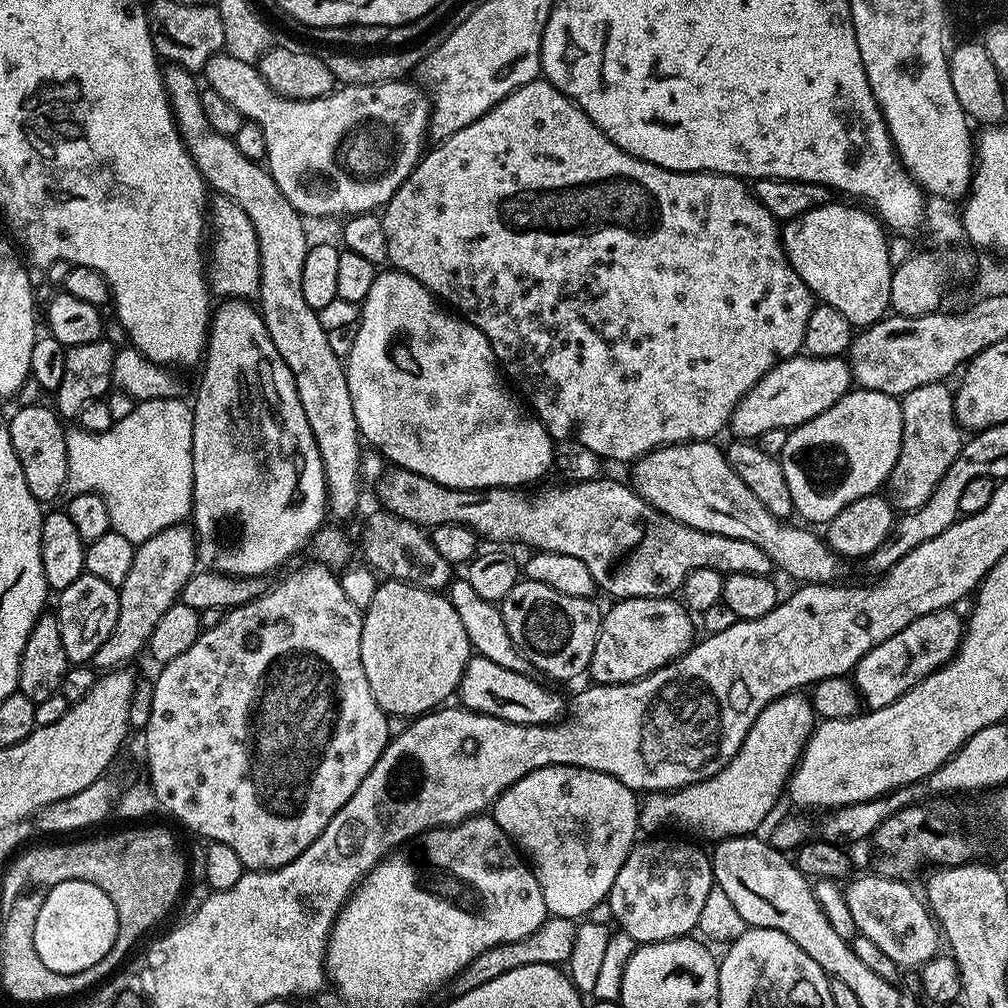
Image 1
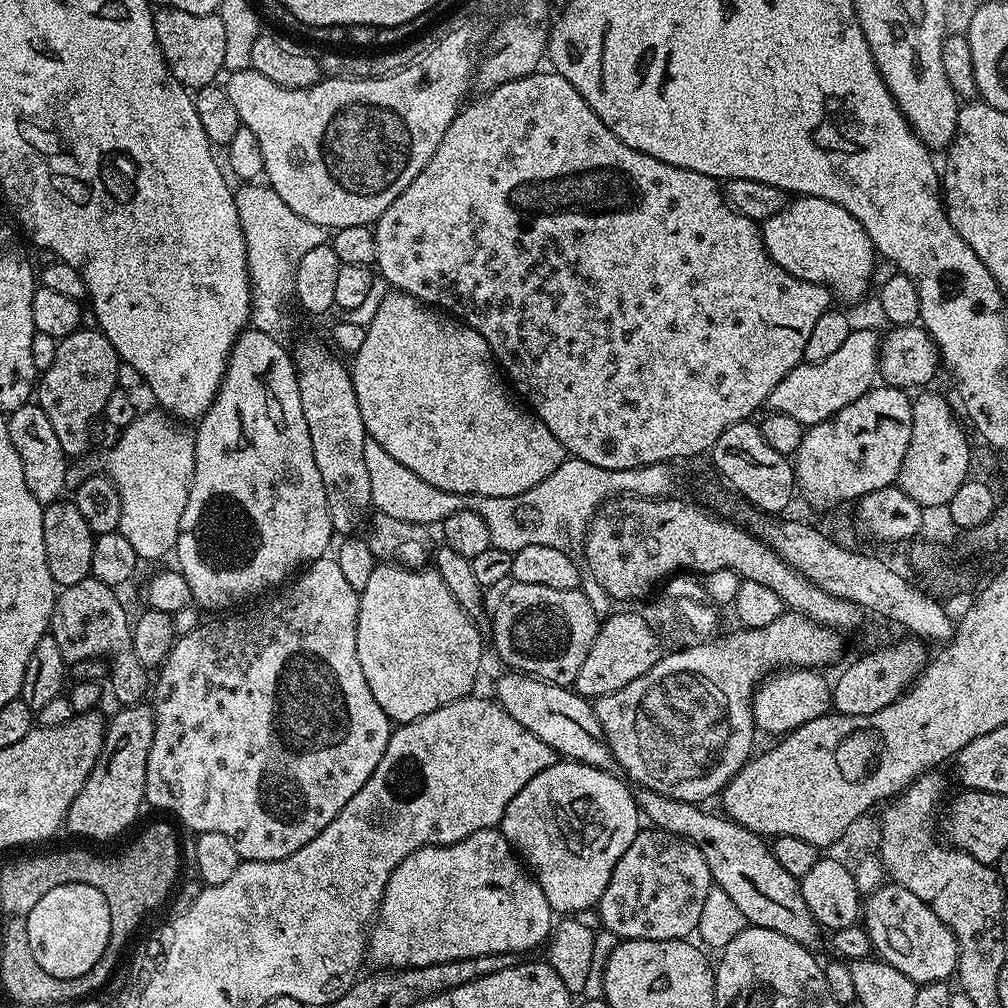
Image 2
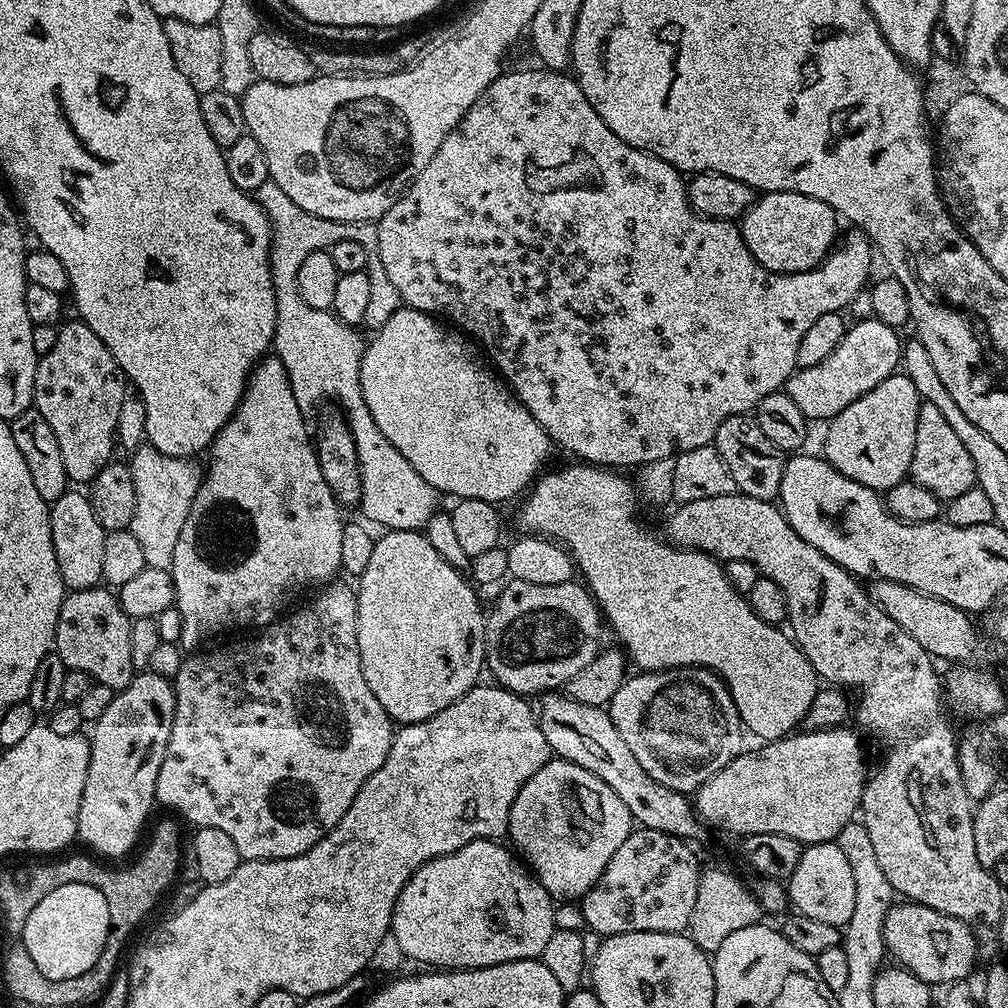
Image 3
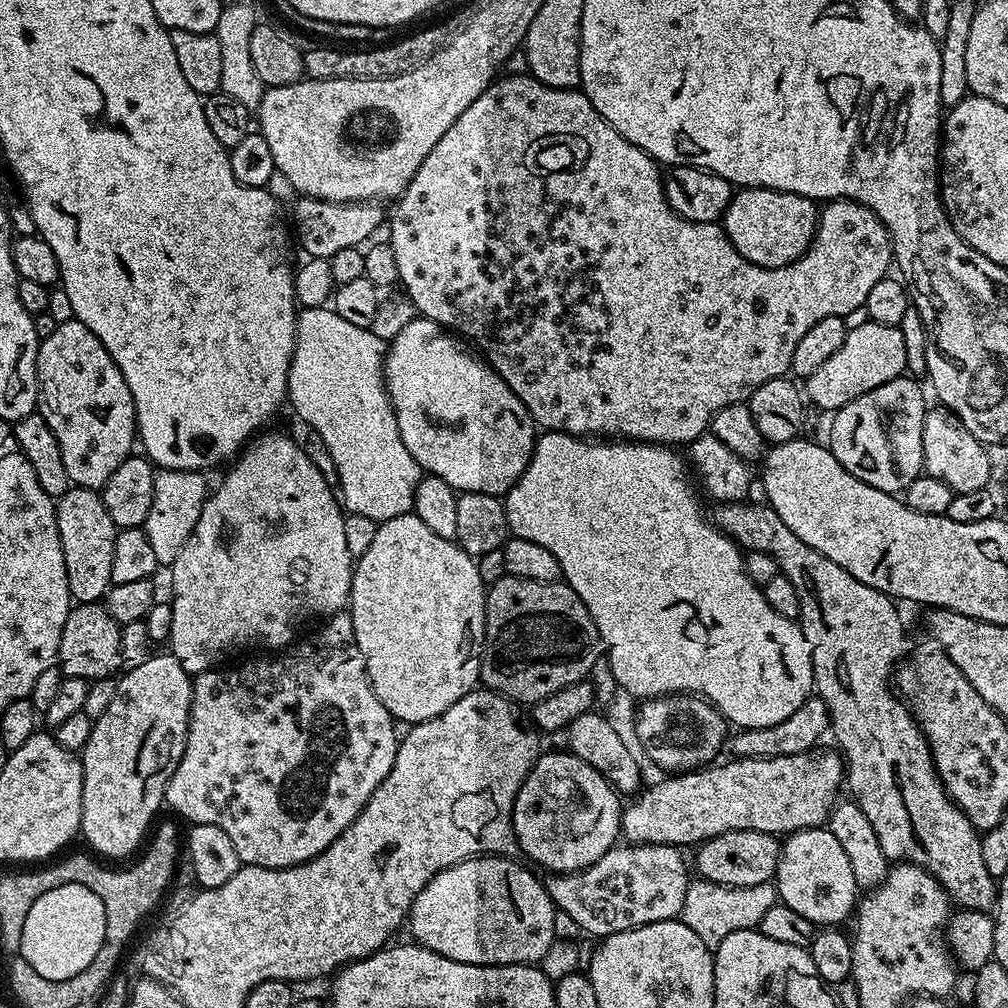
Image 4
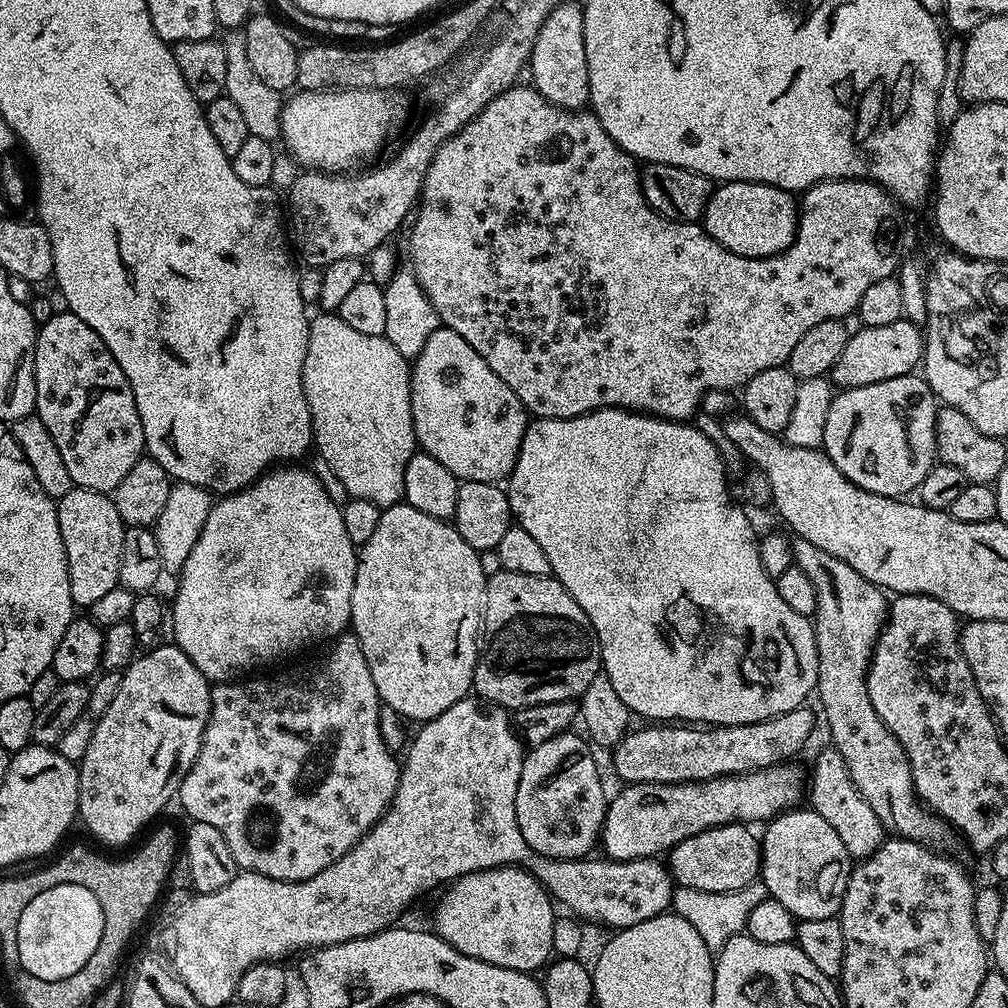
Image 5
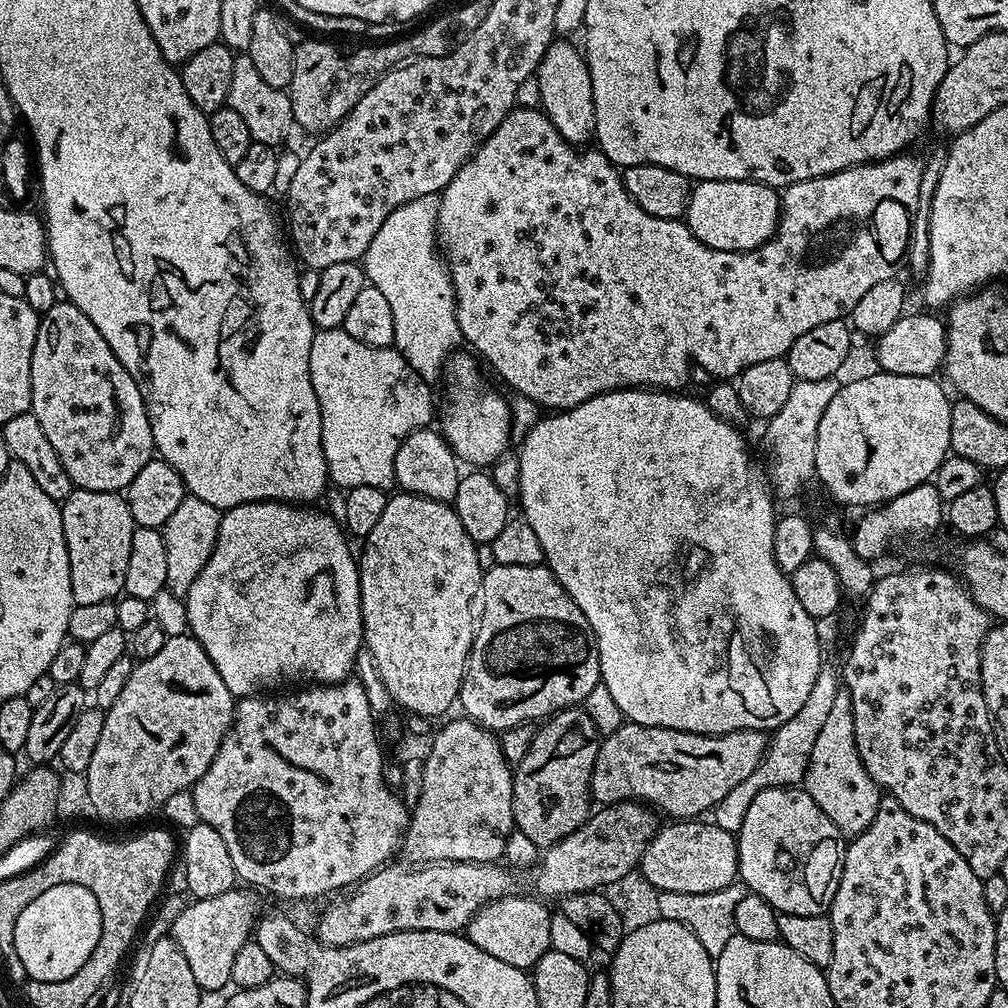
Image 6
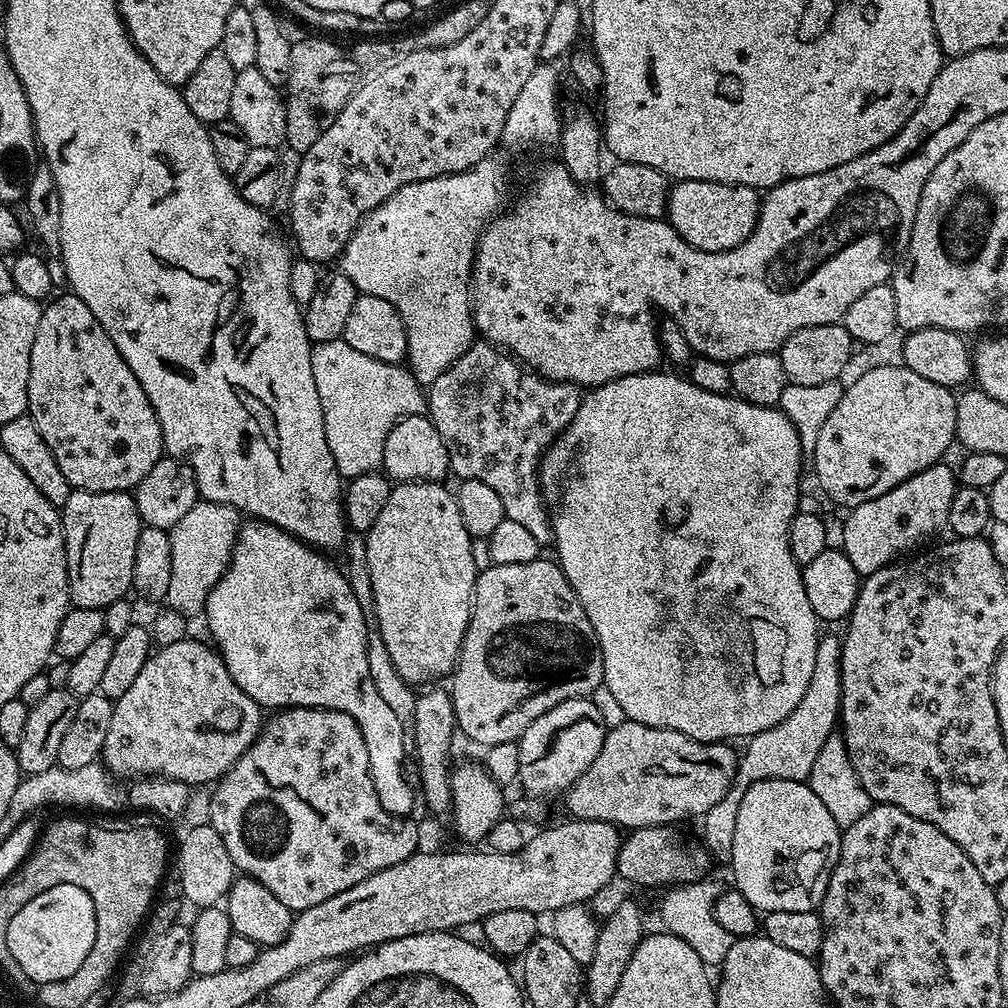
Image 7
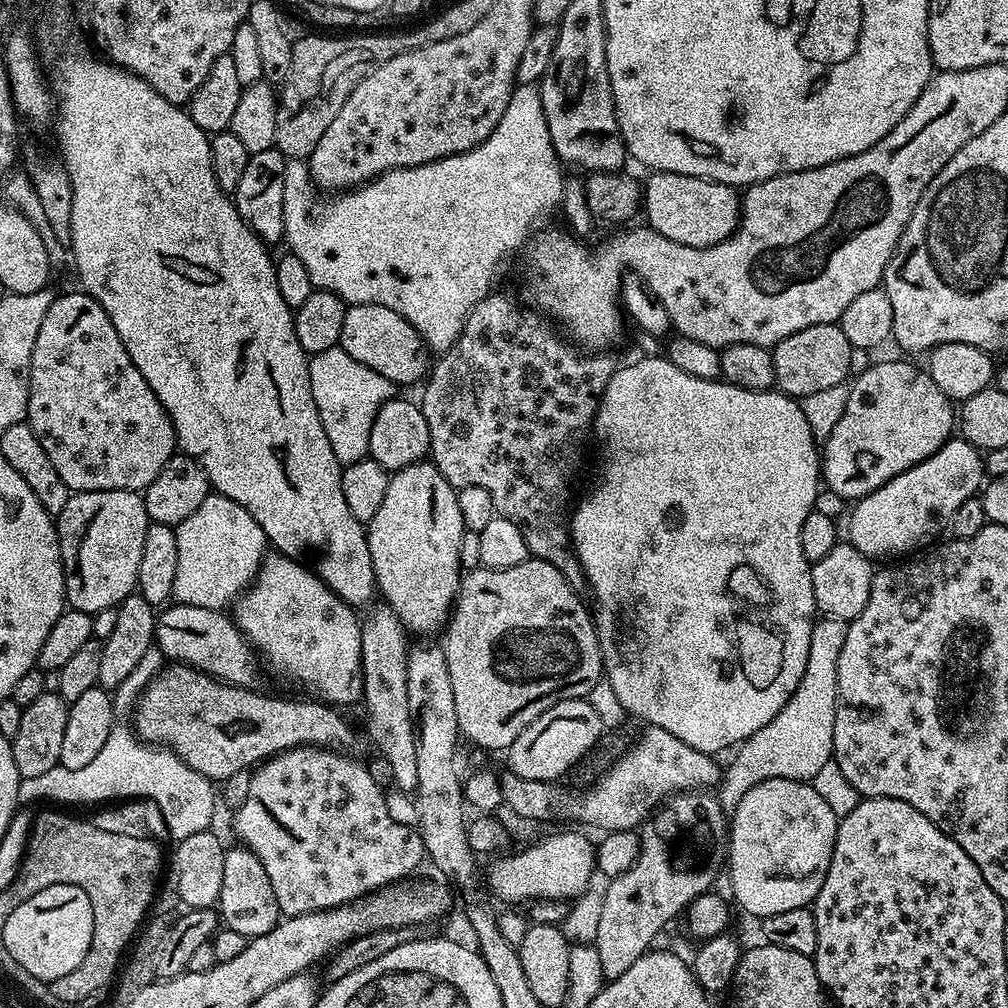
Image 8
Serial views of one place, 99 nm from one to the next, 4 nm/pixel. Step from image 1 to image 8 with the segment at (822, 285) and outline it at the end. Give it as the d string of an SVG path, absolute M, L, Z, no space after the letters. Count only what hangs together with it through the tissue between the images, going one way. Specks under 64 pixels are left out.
M652 172L649 175L649 180L646 179L642 184L642 192L646 197L646 203L642 208L642 216L645 216L647 227L653 228L658 236L665 236L667 240L673 240L678 242L682 246L687 248L709 248L714 246L718 242L723 240L729 240L736 231L736 227L740 224L740 205L742 203L741 197L738 195L737 189L731 184L718 184L710 180L703 180L702 178L694 178L693 176L687 176L686 174L674 174L673 172Z

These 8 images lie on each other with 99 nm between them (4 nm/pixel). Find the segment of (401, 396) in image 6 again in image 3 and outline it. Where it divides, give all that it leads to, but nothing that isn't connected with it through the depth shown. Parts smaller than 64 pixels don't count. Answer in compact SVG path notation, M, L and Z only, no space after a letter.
M268 179L258 186L254 193L255 200L262 206L265 218L271 225L272 247L268 254L268 265L272 271L273 292L276 295L276 339L274 341L275 355L280 357L282 366L290 378L290 386L294 394L294 402L298 402L301 412L308 414L315 404L320 404L323 400L337 400L343 415L346 417L348 428L352 432L354 446L357 447L358 462L361 470L361 498L358 503L359 510L364 511L365 521L373 520L376 524L381 524L384 530L410 530L419 532L430 522L430 518L441 507L441 493L437 492L390 442L386 442L386 434L378 430L378 422L370 414L366 406L366 398L362 394L360 385L360 367L364 357L365 341L360 341L360 336L355 327L343 324L329 310L314 310L314 306L306 306L298 294L298 266L302 266L302 258L306 254L321 251L320 228L322 222L316 216L311 216L302 206L297 206L295 202L290 202L286 194L278 187L273 180Z

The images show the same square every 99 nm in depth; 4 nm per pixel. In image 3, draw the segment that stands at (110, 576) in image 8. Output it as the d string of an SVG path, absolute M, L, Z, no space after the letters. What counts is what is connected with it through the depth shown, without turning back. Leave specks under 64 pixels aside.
M80 490L63 492L57 500L51 501L48 513L54 558L58 558L58 570L62 574L65 589L77 592L97 587L104 579L102 546L106 533L98 518L94 518L94 508L90 506L87 495Z

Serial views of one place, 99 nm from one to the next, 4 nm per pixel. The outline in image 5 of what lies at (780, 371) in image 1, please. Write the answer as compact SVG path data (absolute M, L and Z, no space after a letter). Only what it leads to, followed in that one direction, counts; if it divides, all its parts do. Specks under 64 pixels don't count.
M901 318L898 322L890 322L890 326L860 326L857 329L849 335L846 350L842 350L831 370L830 380L837 389L870 386L874 382L886 382L886 378L910 376L921 367L926 343L921 325Z

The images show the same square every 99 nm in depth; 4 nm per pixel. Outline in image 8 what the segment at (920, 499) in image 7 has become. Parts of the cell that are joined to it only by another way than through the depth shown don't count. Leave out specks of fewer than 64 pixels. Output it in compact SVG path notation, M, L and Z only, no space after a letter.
M949 438L933 456L890 478L890 482L878 486L878 490L866 494L851 505L852 513L850 508L846 516L847 543L853 544L873 562L907 557L935 541L935 536L948 528L950 518L954 518L958 506L962 506L966 498L977 495L985 480L981 449L974 447L969 440Z

